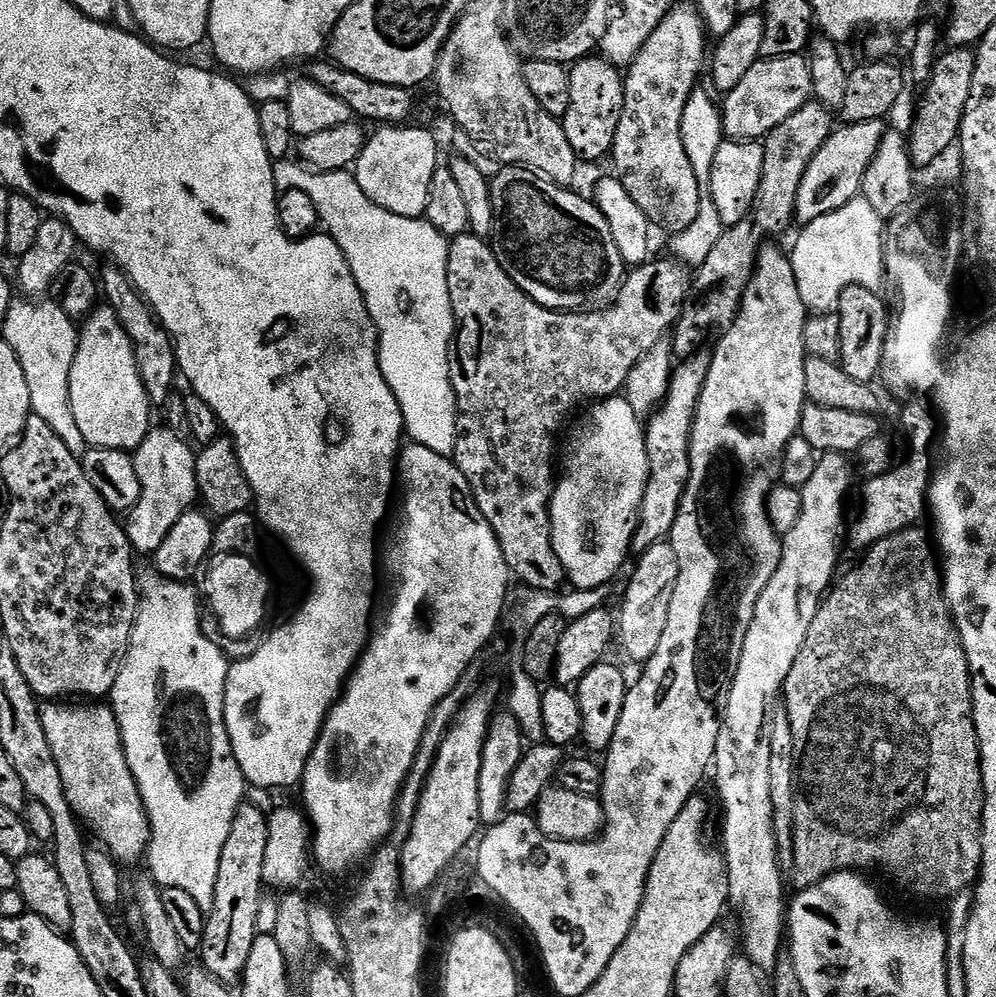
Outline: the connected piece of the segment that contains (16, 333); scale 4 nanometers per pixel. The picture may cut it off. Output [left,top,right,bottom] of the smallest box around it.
[2,298,86,457]

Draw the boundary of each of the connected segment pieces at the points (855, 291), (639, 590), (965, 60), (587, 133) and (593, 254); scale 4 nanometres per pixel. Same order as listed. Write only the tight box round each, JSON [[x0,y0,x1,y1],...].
[[834,286,890,385],[618,542,678,662],[906,46,976,168],[562,54,624,161],[490,166,626,312]]

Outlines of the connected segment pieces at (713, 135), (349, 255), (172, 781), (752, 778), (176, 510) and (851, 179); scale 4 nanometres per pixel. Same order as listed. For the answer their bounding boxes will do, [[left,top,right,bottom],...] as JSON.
[[671,90,725,266],[273,158,457,457],[110,574,246,914],[714,451,852,974],[126,426,197,554],[794,120,885,225]]

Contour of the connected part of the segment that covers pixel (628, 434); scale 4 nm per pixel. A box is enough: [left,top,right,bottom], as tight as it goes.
[552,395,648,592]

